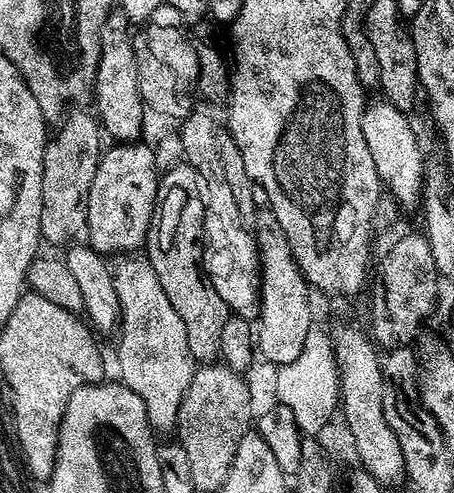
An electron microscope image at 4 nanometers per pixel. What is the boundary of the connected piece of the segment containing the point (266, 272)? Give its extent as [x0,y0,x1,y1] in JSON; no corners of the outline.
[253,209,313,369]

